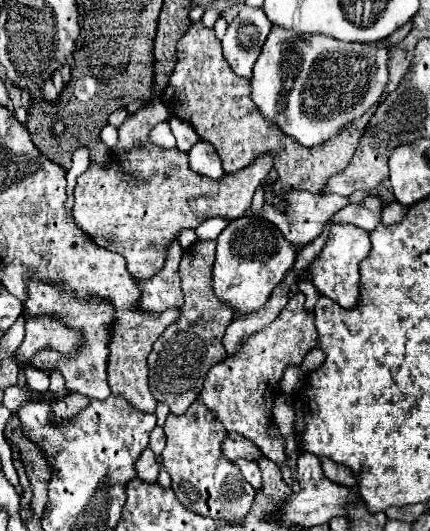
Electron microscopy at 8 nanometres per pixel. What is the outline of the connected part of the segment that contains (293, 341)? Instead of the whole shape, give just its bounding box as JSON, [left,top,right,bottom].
[200,278,320,464]

